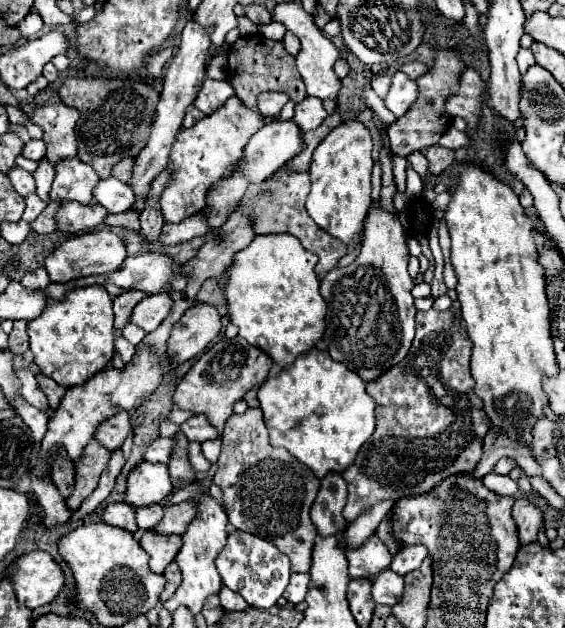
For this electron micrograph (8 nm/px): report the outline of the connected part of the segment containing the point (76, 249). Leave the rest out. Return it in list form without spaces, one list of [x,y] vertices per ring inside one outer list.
[[[94,230],[88,234],[80,234],[74,236],[70,240],[66,240],[64,244],[60,244],[44,262],[44,268],[50,276],[52,282],[58,284],[66,284],[70,280],[76,278],[84,278],[90,274],[106,274],[106,272],[114,272],[122,266],[122,262],[126,260],[126,246],[124,246],[124,238],[114,234],[112,230]]]

